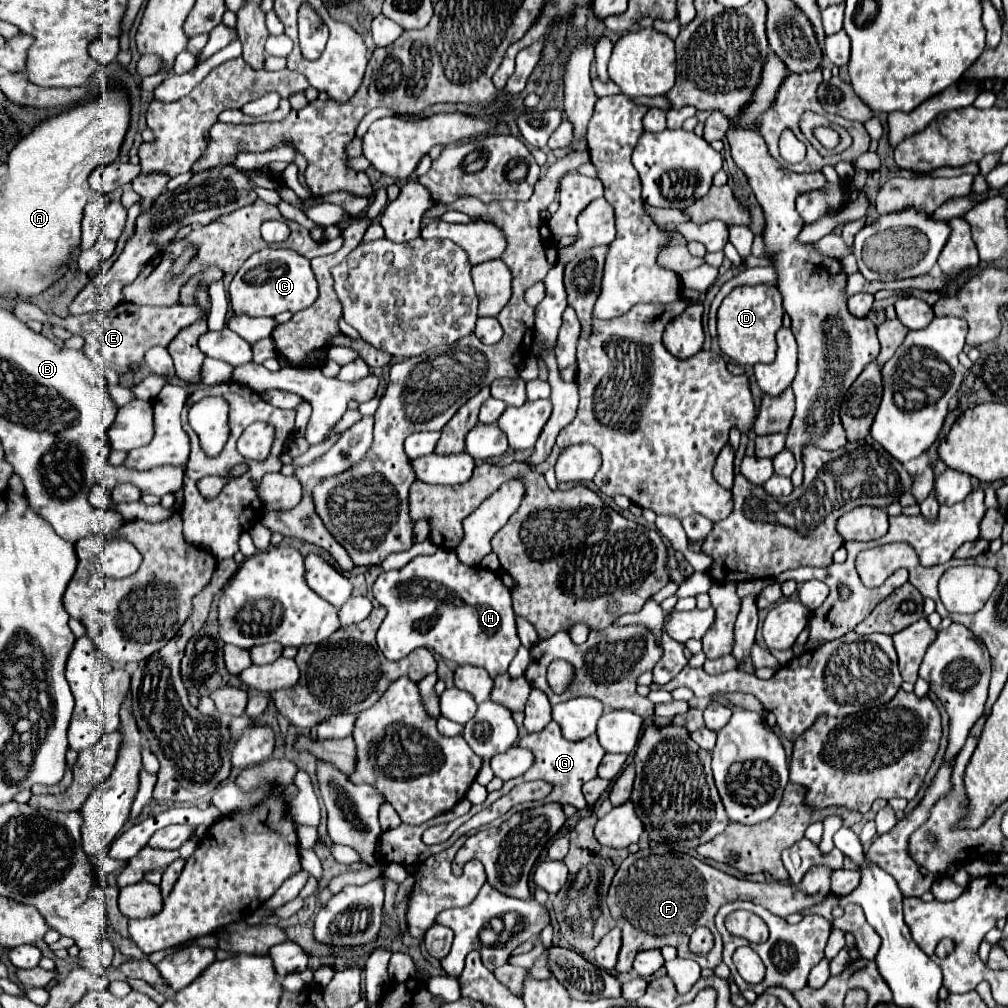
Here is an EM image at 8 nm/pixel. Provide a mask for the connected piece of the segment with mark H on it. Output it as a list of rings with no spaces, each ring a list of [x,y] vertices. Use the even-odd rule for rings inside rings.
[[[439,549],[429,557],[419,555],[397,571],[383,571],[373,585],[373,595],[387,609],[387,617],[377,631],[377,645],[389,661],[399,661],[413,649],[425,647],[457,665],[471,663],[485,667],[490,677],[495,679],[507,672],[521,645],[511,607],[511,595],[499,575],[483,567],[469,567],[459,563],[455,551],[451,549]],[[455,599],[461,599],[461,605],[455,605]]]

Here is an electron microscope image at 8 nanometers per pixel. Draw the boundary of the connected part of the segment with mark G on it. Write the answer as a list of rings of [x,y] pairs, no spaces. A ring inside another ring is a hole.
[[[551,721],[543,731],[539,731],[539,733],[527,733],[525,737],[521,737],[521,739],[519,739],[519,745],[525,747],[525,749],[529,749],[529,751],[535,755],[535,761],[533,761],[531,769],[527,769],[521,777],[515,777],[515,779],[507,781],[499,791],[489,793],[487,799],[485,799],[485,803],[473,805],[467,815],[463,815],[463,817],[459,817],[459,819],[455,819],[455,821],[451,821],[451,823],[445,823],[445,825],[429,827],[429,829],[423,833],[423,837],[451,837],[453,831],[455,831],[459,825],[463,825],[467,819],[471,819],[475,813],[479,813],[481,809],[489,807],[489,805],[491,805],[493,801],[497,801],[501,795],[507,795],[515,785],[519,785],[519,783],[523,783],[523,781],[533,781],[533,779],[545,779],[545,781],[553,783],[551,797],[547,797],[545,803],[559,803],[559,805],[571,803],[571,805],[575,805],[577,809],[587,807],[587,801],[585,801],[585,797],[583,797],[583,793],[581,793],[581,787],[583,787],[583,783],[587,783],[589,779],[597,777],[597,767],[599,767],[599,763],[601,763],[601,759],[603,759],[603,755],[605,755],[605,749],[599,745],[597,735],[591,735],[591,737],[581,739],[581,741],[569,741],[569,739],[565,739],[565,737],[561,735],[559,725],[557,725],[555,721]]]

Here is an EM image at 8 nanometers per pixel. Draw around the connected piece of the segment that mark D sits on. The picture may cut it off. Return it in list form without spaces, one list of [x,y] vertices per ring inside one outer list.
[[[743,285],[735,287],[721,303],[717,313],[717,339],[721,351],[739,365],[771,363],[775,359],[775,333],[781,327],[783,301],[773,285]]]

